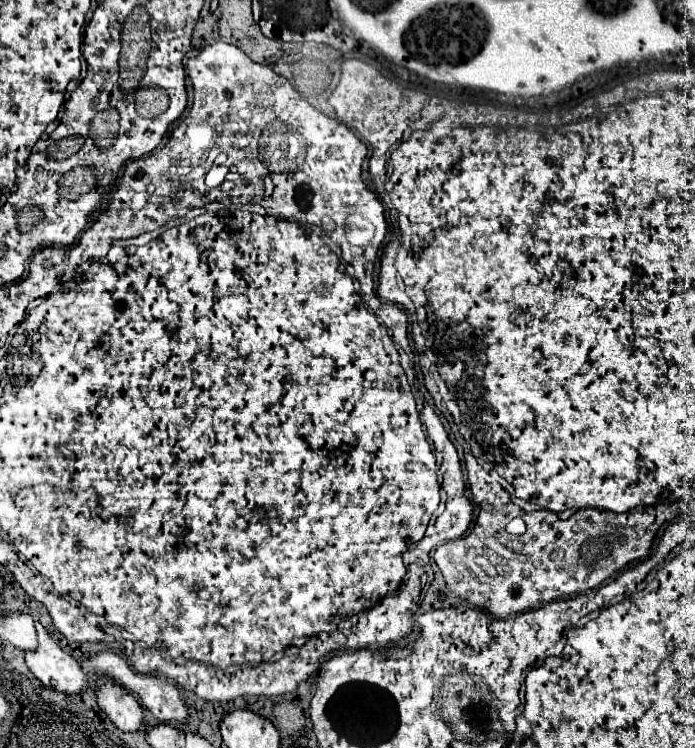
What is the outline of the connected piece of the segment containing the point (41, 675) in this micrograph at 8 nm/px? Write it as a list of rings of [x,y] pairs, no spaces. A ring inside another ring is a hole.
[[[36,623],[38,629],[38,649],[26,651],[28,669],[48,687],[66,695],[80,695],[88,689],[88,677],[80,669],[78,661],[62,651],[48,631]]]

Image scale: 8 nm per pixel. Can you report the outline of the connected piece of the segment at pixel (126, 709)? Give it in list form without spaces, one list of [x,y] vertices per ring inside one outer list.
[[[98,681],[98,705],[108,713],[112,723],[122,731],[140,731],[144,727],[144,713],[138,699],[120,685]]]

